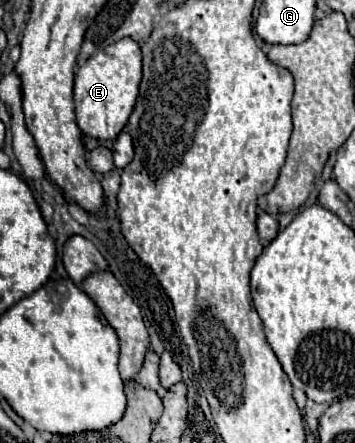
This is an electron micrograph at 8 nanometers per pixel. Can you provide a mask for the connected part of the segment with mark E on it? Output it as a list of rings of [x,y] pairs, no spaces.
[[[119,40],[105,46],[99,54],[89,56],[89,60],[77,68],[75,86],[73,86],[73,102],[77,126],[89,138],[97,138],[101,142],[115,140],[119,132],[125,128],[129,114],[133,112],[141,82],[141,50],[133,40]]]

